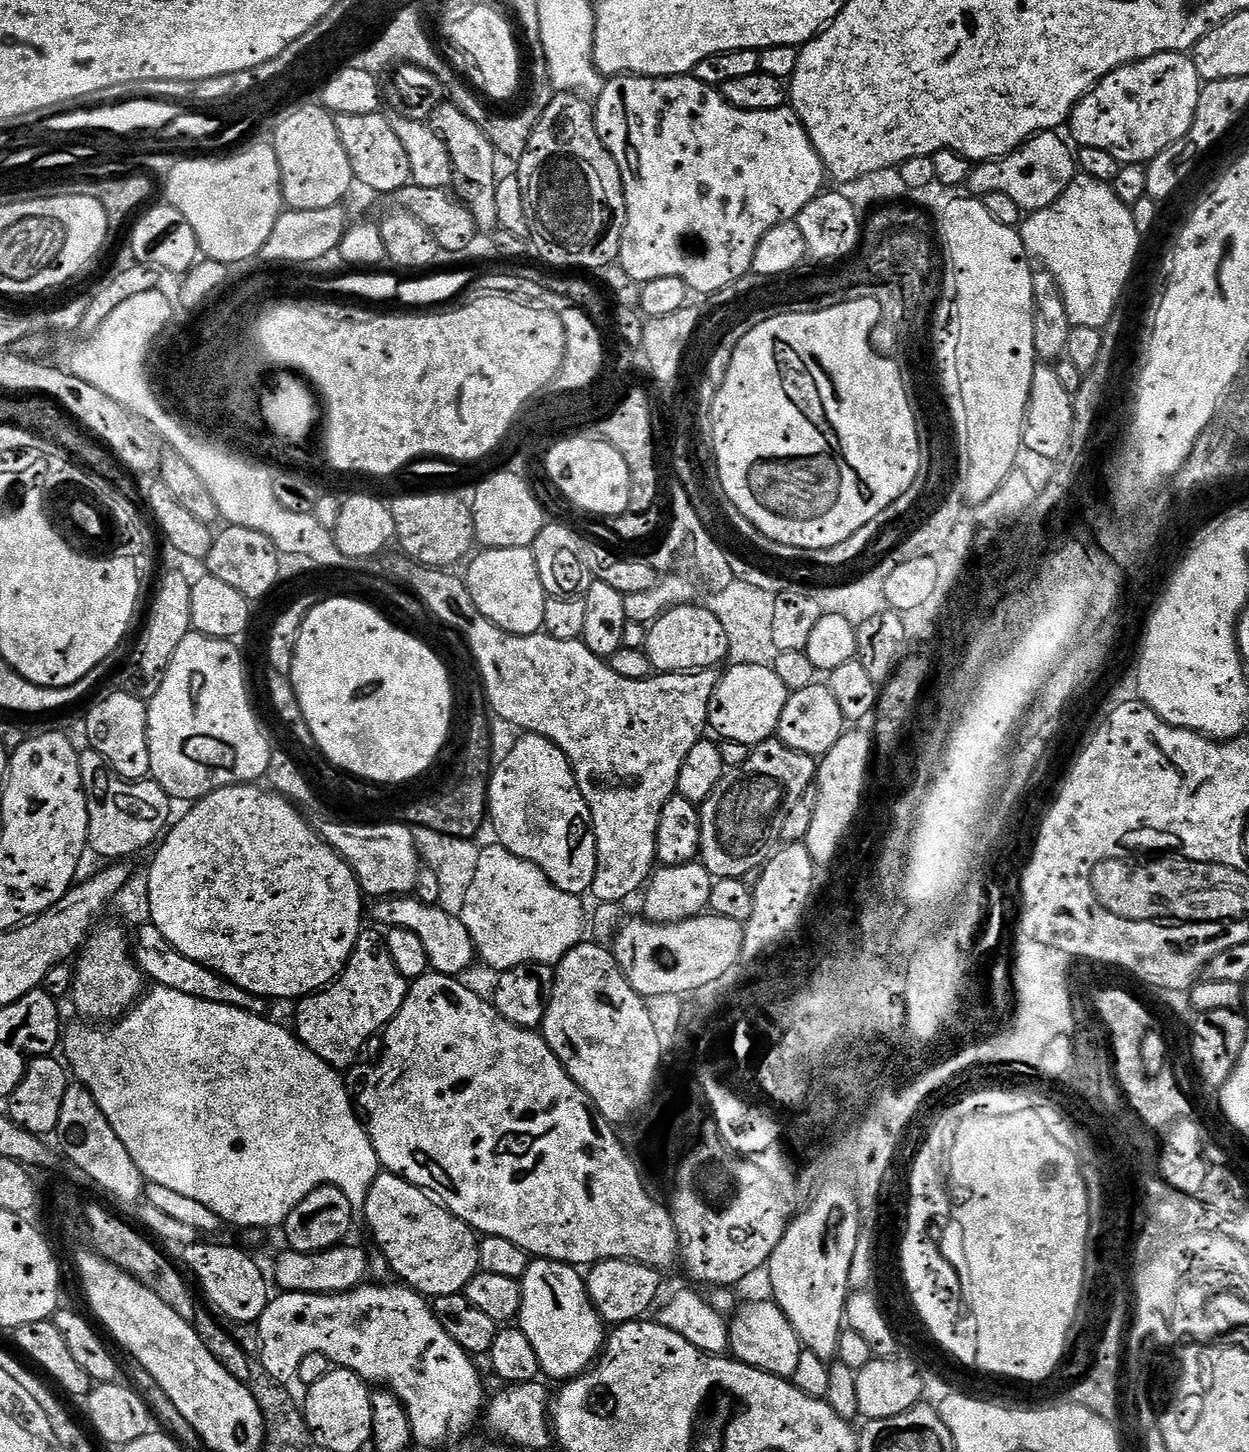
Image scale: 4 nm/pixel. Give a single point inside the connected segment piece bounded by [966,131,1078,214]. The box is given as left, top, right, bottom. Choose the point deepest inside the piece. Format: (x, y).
(1035, 175)

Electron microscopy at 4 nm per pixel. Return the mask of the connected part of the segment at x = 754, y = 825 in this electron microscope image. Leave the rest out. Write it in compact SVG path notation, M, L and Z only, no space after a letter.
M779 738L755 745L750 758L742 766L727 769L708 799L699 805L699 863L718 880L748 878L752 871L763 869L770 853L781 843L780 835L791 808L809 795L817 771L817 757L790 750Z

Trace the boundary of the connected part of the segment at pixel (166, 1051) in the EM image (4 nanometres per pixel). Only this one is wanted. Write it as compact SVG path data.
M159 986L153 987L151 990L145 991L140 999L120 1017L111 1026L103 1032L100 1026L85 1026L83 1023L67 1025L66 1031L62 1036L62 1053L63 1059L66 1061L67 1067L70 1069L71 1075L75 1077L79 1083L90 1090L90 1094L94 1098L94 1102L98 1102L98 1106L102 1110L102 1114L106 1114L106 1122L110 1122L110 1126L114 1126L114 1134L118 1134L118 1138L122 1138L122 1146L126 1146L126 1150L130 1150L130 1158L134 1158L134 1166L138 1166L138 1170L144 1175L148 1184L157 1184L158 1186L166 1186L169 1190L174 1190L177 1194L183 1194L185 1198L194 1198L194 1202L202 1202L202 1206L206 1206L206 1210L210 1210L214 1214L218 1214L218 1218L225 1225L237 1224L240 1230L247 1228L263 1228L271 1230L272 1227L281 1227L284 1220L289 1216L290 1210L294 1210L299 1202L305 1200L308 1193L312 1193L315 1189L322 1187L332 1187L340 1190L346 1195L347 1201L354 1212L363 1211L366 1202L366 1196L370 1192L378 1176L382 1171L380 1159L377 1151L374 1150L372 1139L368 1136L367 1127L363 1124L361 1117L358 1115L355 1103L350 1100L348 1090L341 1078L343 1076L337 1069L334 1069L326 1063L322 1058L318 1058L312 1051L307 1048L301 1040L296 1037L295 1031L283 1028L280 1024L275 1024L272 1020L267 1020L267 1015L258 1012L247 1012L241 1008L234 1006L222 1006L218 1002L206 1002L202 998L190 998L190 994L182 994L179 990L170 990Z

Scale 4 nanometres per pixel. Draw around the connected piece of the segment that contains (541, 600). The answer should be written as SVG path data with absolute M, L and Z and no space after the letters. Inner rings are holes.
M486 548L477 551L467 564L470 598L474 598L474 606L478 606L494 626L519 636L535 636L543 629L549 595L542 586L542 578L538 578L531 548Z

